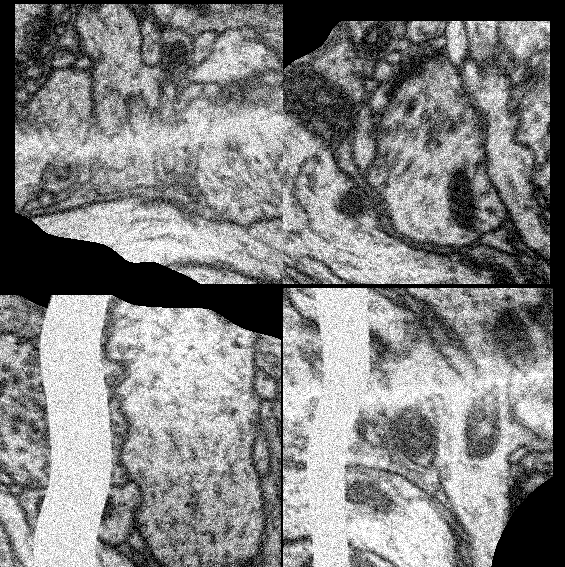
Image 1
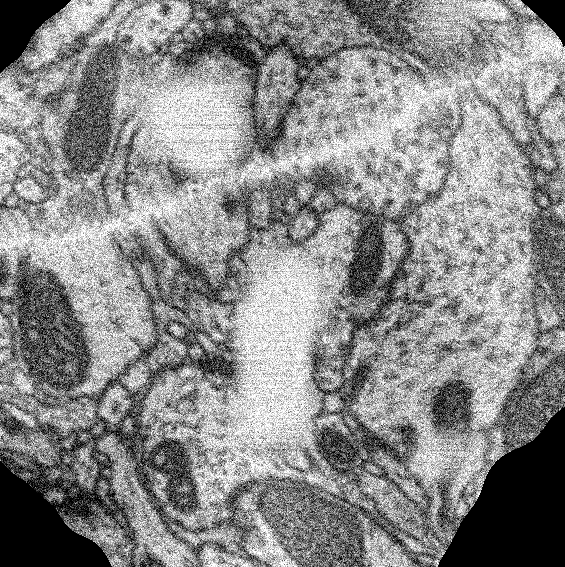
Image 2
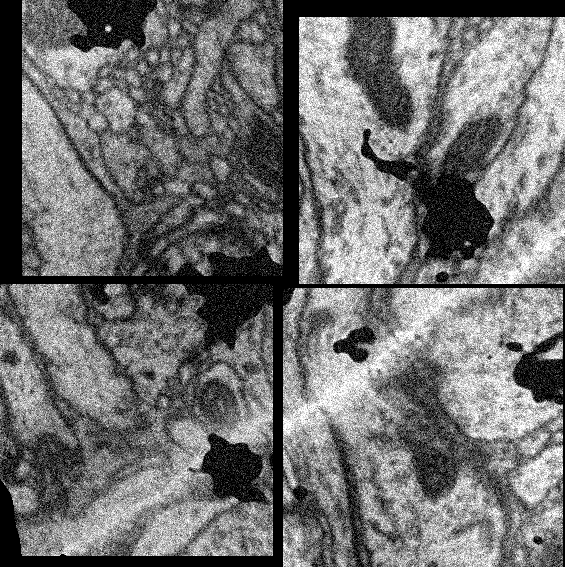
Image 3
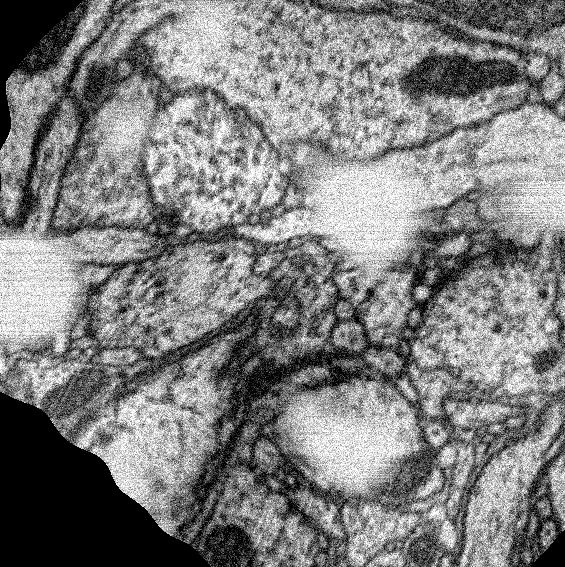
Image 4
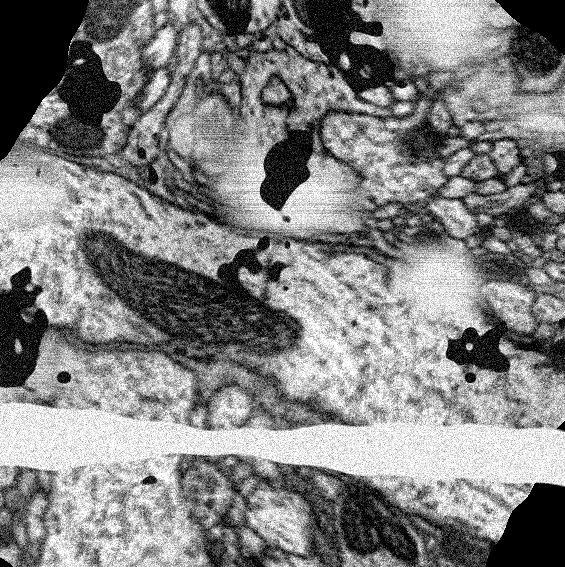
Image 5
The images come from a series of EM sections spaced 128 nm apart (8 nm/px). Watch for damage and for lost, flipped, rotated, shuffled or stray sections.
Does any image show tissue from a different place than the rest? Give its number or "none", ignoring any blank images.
none

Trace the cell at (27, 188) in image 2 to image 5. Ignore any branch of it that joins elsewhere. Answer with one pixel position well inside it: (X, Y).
(551, 310)

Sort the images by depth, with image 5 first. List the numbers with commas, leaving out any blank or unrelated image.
5, 3, 1, 4, 2

